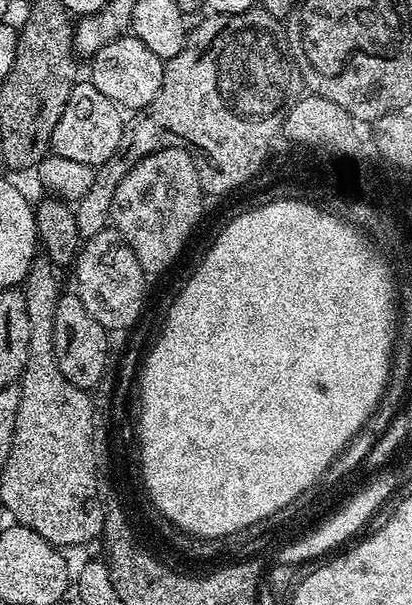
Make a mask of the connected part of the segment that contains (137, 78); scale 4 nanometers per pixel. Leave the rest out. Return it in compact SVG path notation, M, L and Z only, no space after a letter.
M123 36L112 40L112 44L104 44L89 59L90 74L88 81L108 100L117 102L119 107L125 108L130 112L145 110L155 96L160 92L162 81L164 80L164 60L144 44L144 40L133 36Z

